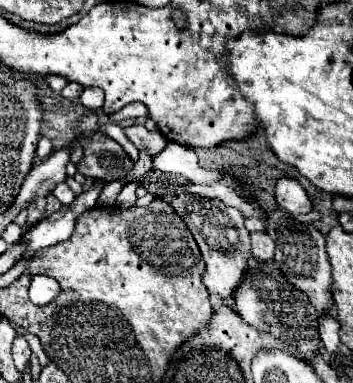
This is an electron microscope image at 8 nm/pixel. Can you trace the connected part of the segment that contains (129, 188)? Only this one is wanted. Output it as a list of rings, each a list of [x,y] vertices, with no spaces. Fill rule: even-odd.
[[[134,181],[121,190],[121,208],[127,209],[136,205],[136,189],[138,188],[138,181]]]

